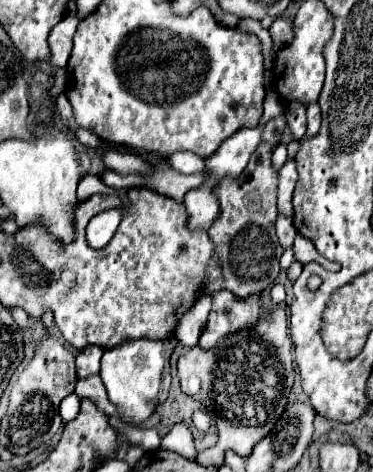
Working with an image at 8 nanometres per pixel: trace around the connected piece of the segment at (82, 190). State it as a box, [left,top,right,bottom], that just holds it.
[78,175,114,201]

